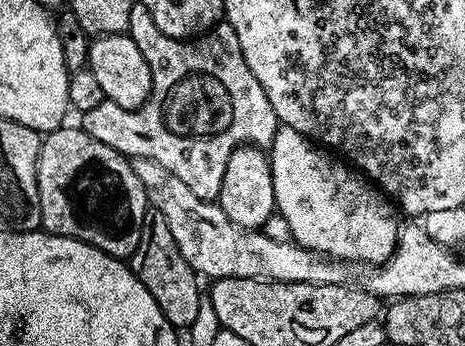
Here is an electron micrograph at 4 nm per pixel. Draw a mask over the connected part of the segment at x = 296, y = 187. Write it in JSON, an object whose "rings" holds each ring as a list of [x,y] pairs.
{"rings":[[[285,126],[276,130],[274,141],[268,146],[268,155],[274,187],[274,207],[277,215],[283,216],[288,222],[290,239],[294,243],[313,252],[320,252],[323,256],[329,256],[332,260],[359,260],[362,264],[370,264],[369,266],[383,264],[394,253],[400,231],[399,213],[395,205],[383,189],[371,183],[345,159],[331,154],[309,136],[300,134],[300,130],[292,130]]]}

